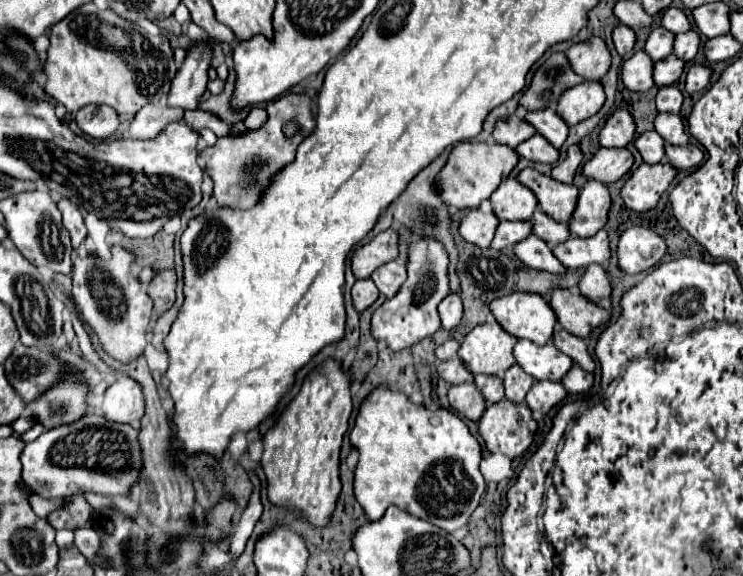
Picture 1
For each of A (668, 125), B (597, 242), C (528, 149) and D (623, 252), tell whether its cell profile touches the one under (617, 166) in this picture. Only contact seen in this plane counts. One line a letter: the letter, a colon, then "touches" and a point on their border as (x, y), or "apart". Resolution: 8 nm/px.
A: apart
B: apart
C: apart
D: apart

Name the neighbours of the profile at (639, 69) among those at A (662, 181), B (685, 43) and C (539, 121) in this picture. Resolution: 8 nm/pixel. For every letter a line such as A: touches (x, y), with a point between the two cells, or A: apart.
A: apart
B: apart
C: apart

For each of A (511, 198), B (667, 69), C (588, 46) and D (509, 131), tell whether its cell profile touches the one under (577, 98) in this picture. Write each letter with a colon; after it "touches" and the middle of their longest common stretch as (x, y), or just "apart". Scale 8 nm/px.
A: apart
B: apart
C: touches (591, 80)
D: apart

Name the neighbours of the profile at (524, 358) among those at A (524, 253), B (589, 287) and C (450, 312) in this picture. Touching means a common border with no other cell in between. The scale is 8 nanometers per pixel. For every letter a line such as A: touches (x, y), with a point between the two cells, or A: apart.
A: apart
B: apart
C: apart

